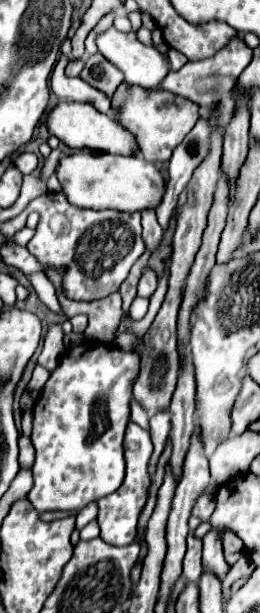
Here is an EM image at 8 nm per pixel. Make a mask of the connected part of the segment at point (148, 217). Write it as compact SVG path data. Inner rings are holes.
M144 211L142 213L142 239L148 251L156 251L160 247L162 241L162 227L156 221L156 213L154 211Z

